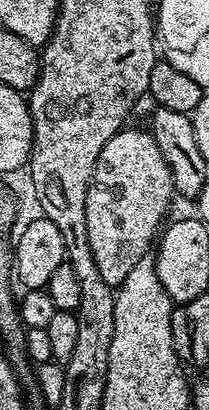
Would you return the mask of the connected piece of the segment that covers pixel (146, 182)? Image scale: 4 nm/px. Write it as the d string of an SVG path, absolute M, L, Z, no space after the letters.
M125 129L106 141L86 193L86 230L94 262L113 289L126 281L130 269L153 250L162 227L160 218L172 199L170 165L166 165L166 157L162 157L162 149L158 149L151 133Z

